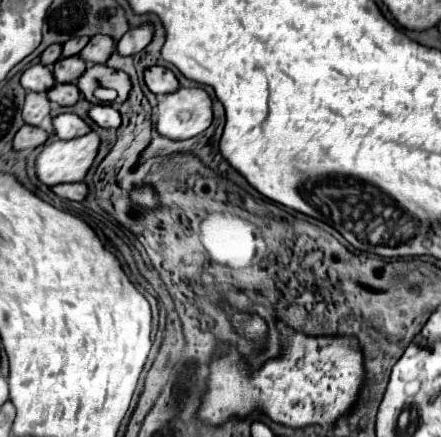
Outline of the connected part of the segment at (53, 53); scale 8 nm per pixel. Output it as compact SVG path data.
M52 44L52 46L48 46L48 48L42 52L40 62L42 62L42 64L46 64L46 66L52 66L60 56L62 56L62 46Z

